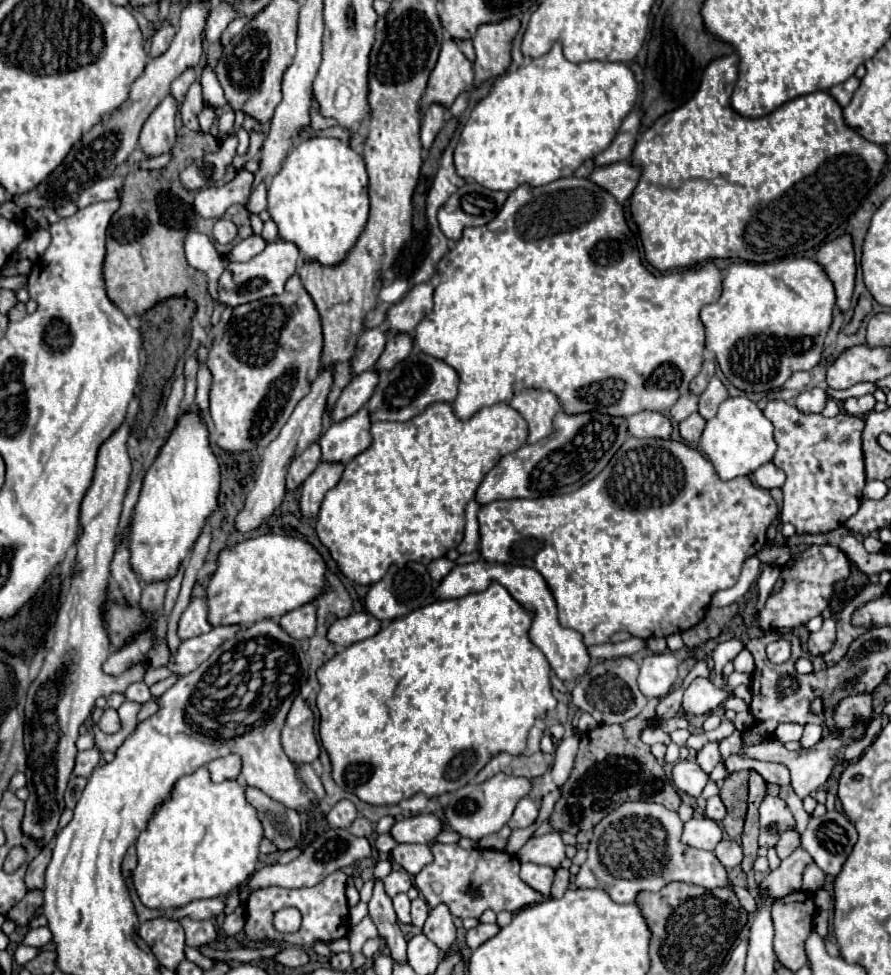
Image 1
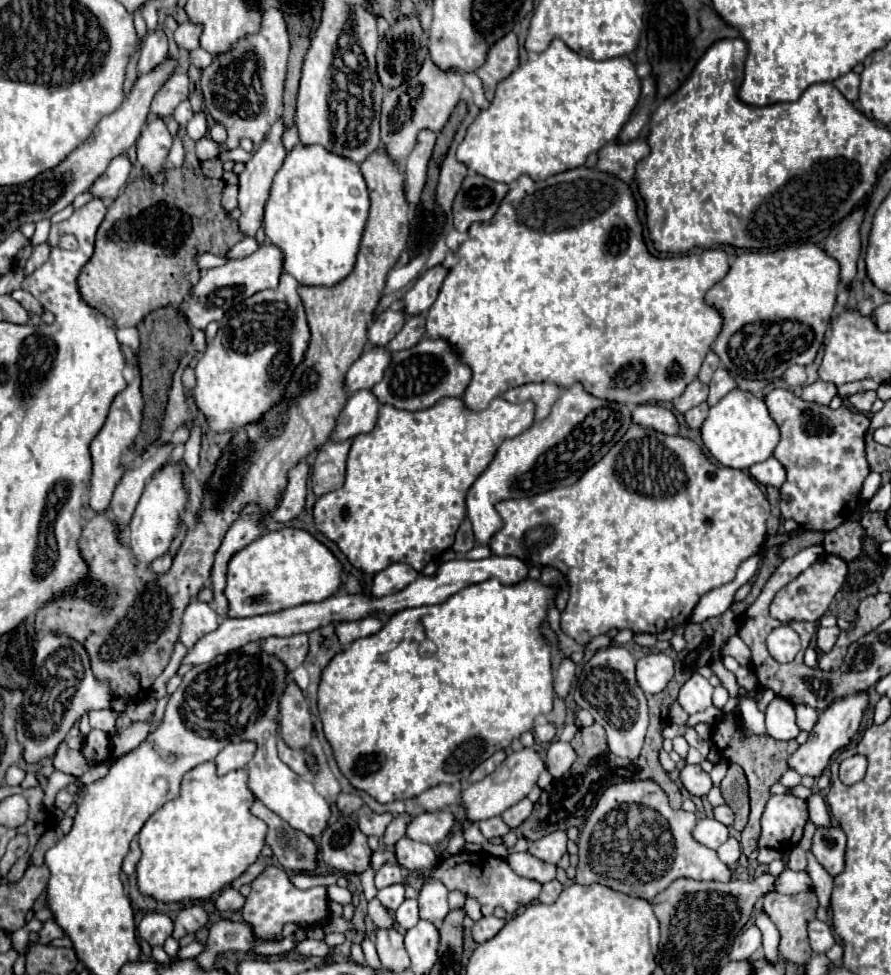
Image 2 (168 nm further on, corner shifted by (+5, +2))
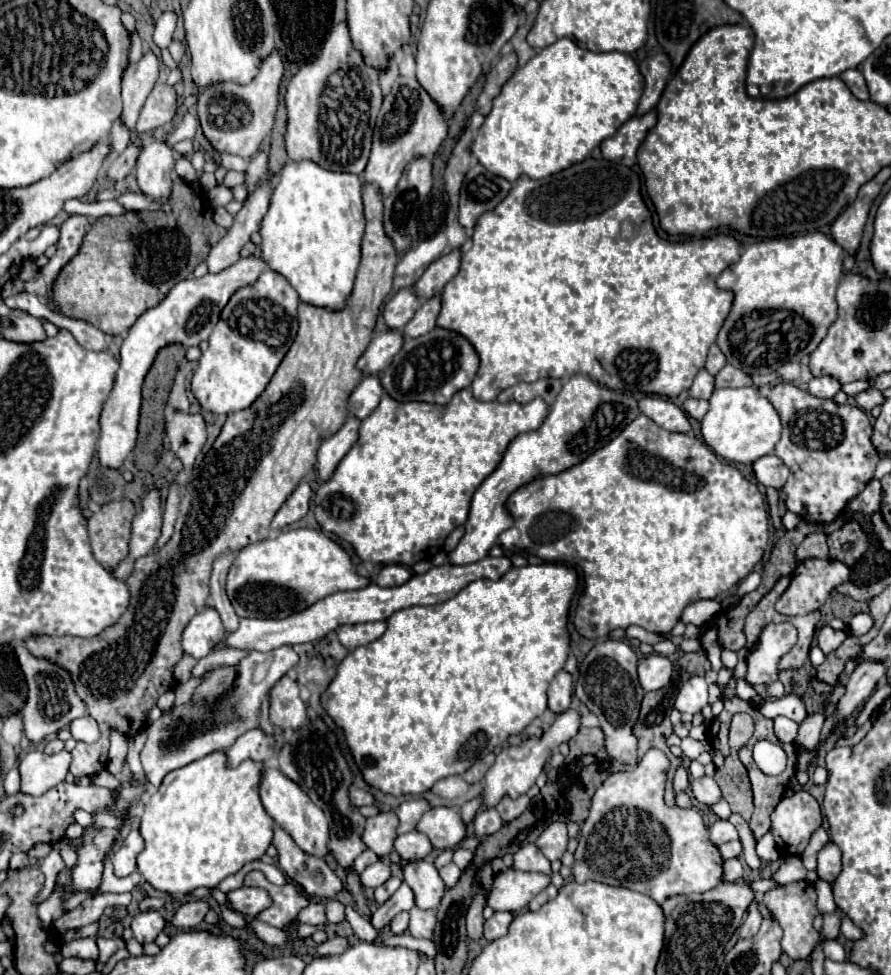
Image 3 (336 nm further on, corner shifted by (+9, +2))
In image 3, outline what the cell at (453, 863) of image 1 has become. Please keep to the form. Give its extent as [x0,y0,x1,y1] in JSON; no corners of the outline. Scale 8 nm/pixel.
[488,869,550,913]

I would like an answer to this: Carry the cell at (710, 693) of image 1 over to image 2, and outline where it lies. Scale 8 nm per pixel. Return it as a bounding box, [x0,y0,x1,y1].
[678,673,714,713]

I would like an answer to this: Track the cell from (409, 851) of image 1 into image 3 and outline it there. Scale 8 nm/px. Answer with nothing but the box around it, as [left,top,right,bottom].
[394,831,434,861]

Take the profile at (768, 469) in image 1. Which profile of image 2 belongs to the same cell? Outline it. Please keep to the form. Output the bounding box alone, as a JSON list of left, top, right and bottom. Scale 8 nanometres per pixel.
[748,457,786,487]

